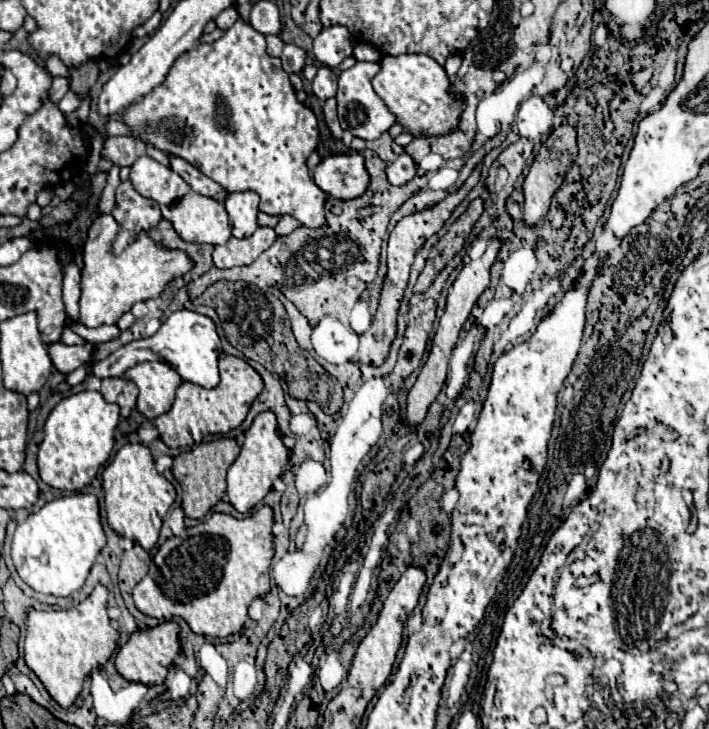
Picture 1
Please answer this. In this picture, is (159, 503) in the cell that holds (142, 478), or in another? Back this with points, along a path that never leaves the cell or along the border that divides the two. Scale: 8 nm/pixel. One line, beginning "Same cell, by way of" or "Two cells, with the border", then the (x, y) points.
Same cell, by way of (151, 500)

